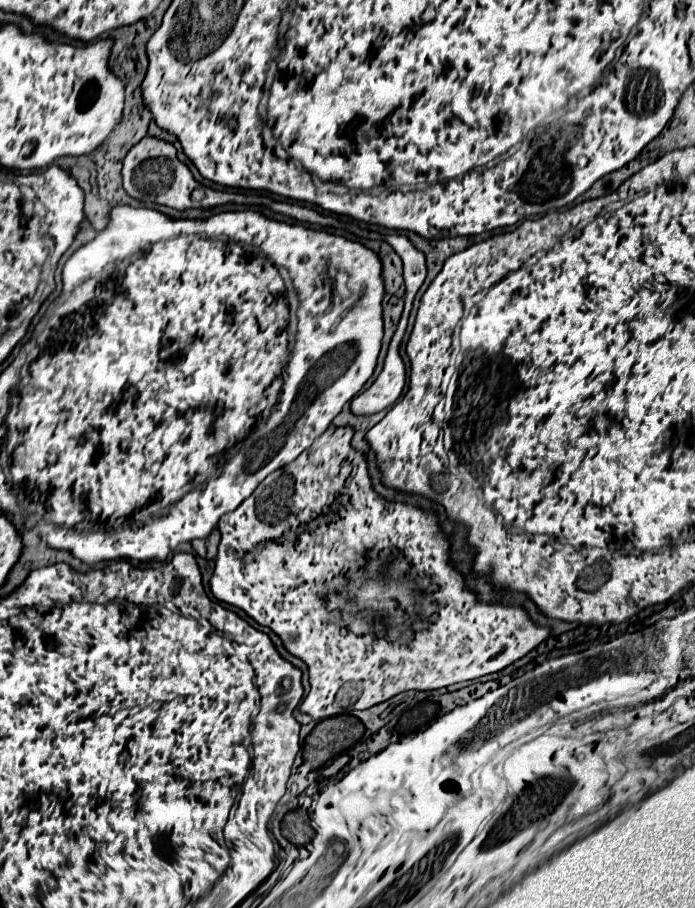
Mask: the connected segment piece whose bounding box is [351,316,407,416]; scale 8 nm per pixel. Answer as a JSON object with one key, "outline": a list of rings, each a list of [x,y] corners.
{"outline":[[[401,316],[399,328],[395,330],[395,336],[389,344],[383,372],[377,376],[377,380],[371,384],[367,392],[361,392],[357,398],[351,400],[353,414],[367,416],[367,414],[381,412],[391,404],[395,404],[397,398],[401,396],[401,390],[405,386],[405,364],[399,356],[399,344],[405,332],[405,324],[407,324],[407,316]]]}

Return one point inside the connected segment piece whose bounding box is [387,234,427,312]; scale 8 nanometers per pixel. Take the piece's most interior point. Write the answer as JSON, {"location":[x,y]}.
{"location":[414,270]}

